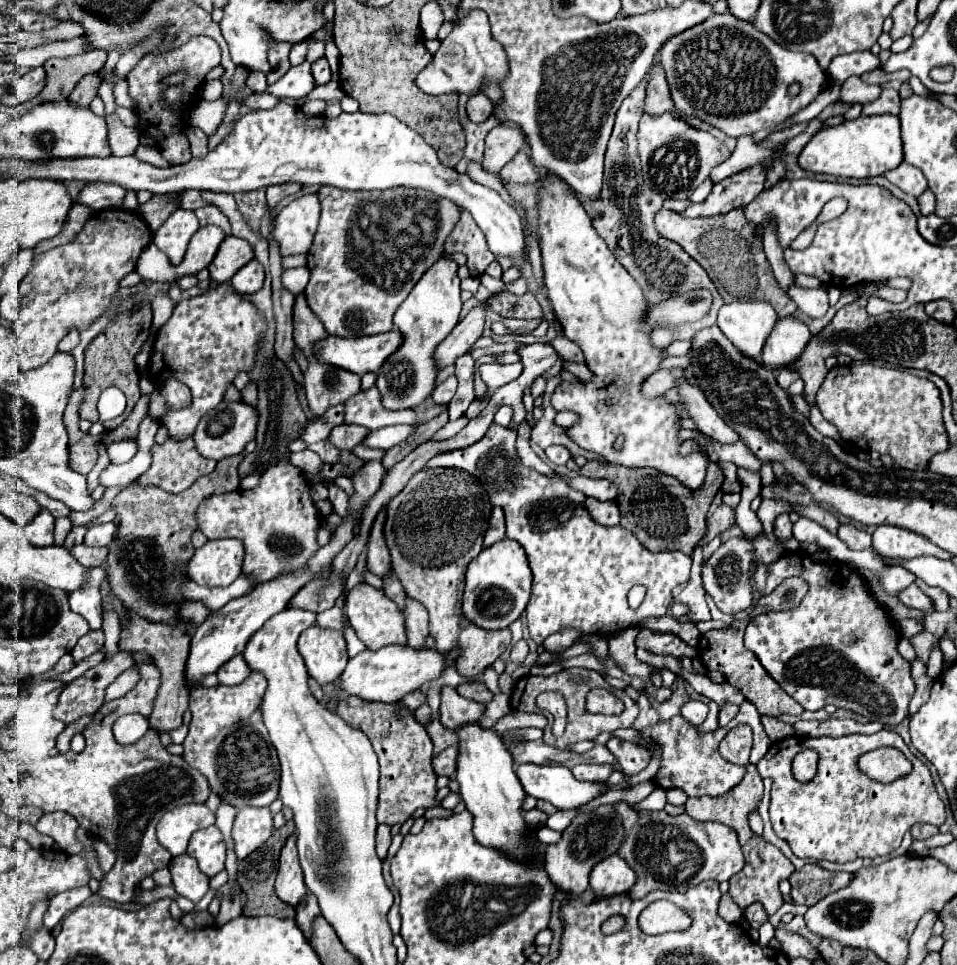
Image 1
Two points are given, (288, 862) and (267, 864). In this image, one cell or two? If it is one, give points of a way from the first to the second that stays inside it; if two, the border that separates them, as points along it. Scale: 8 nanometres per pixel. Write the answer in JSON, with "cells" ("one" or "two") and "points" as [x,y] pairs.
{"cells":"two","points":[[294,834],[285,841],[281,849],[275,881],[275,893],[278,900],[284,901],[284,904],[296,906]]}

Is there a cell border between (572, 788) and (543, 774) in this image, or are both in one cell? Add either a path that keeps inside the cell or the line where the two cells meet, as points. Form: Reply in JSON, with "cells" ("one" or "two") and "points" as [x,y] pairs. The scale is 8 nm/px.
{"cells":"one","points":[[559,782]]}

